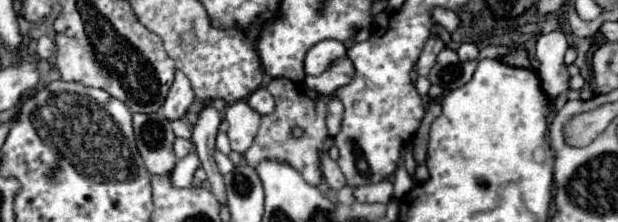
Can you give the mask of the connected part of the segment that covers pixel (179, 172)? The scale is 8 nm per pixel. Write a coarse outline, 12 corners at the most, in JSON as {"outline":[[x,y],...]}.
{"outline":[[178,160],[170,182],[176,188],[192,184],[194,170],[186,170],[184,160]]}

